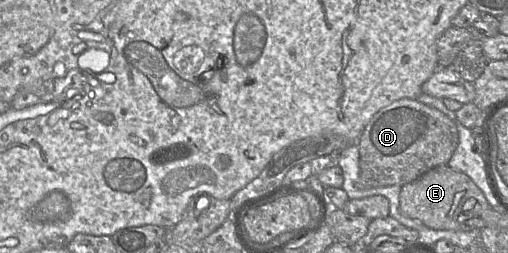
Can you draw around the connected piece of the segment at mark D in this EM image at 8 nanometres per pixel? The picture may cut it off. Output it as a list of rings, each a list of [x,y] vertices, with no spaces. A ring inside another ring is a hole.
[[[402,98],[377,111],[359,139],[360,183],[366,188],[403,186],[430,169],[447,165],[459,143],[456,125],[441,111]]]

